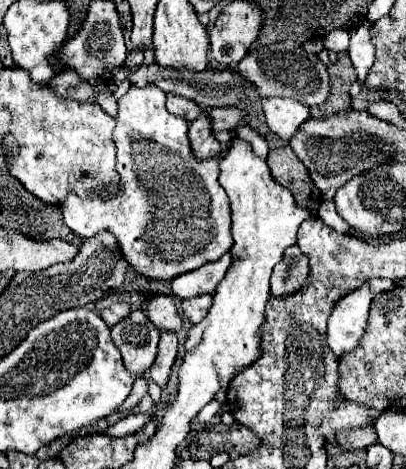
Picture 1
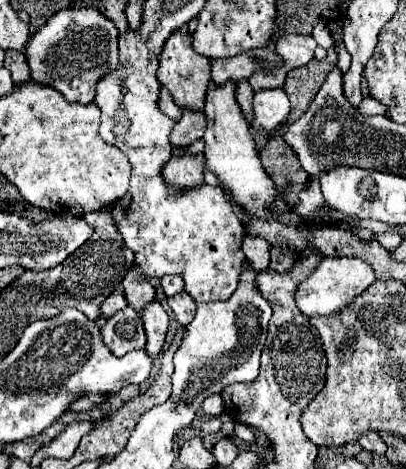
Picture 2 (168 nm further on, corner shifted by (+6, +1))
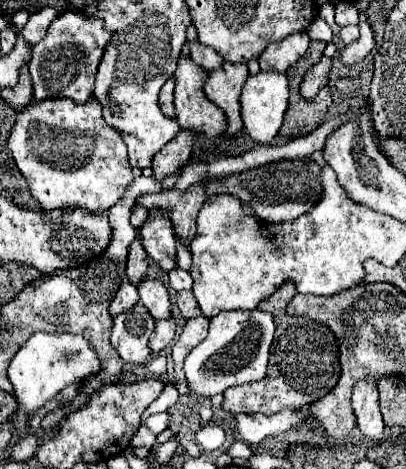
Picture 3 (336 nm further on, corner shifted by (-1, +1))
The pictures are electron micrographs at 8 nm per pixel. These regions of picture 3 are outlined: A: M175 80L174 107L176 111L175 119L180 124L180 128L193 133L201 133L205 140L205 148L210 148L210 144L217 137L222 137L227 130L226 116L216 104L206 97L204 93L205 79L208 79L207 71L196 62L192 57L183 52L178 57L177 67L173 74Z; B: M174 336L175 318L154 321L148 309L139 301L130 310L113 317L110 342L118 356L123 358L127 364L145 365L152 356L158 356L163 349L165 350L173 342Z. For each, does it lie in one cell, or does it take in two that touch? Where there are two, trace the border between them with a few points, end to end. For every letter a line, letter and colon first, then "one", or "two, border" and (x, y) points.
A: one
B: two, border (155, 321), (147, 342), (152, 355)

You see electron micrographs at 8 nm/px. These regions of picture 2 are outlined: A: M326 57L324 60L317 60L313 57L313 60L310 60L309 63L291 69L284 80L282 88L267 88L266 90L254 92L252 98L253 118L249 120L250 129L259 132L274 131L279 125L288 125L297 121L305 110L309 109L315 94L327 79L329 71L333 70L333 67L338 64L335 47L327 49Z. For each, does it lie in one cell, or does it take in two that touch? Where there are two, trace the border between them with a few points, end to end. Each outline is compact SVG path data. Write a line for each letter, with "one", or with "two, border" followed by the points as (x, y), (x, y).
A: two, border (282, 87), (289, 101), (288, 114), (284, 118), (283, 124)

